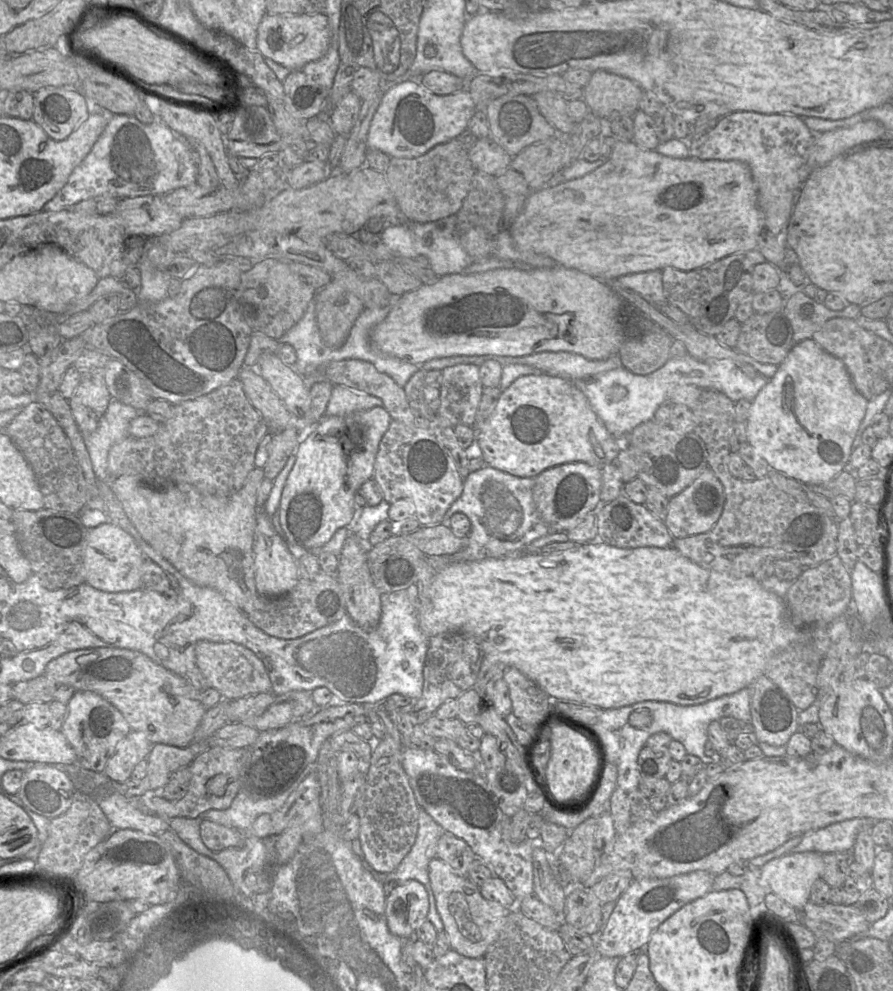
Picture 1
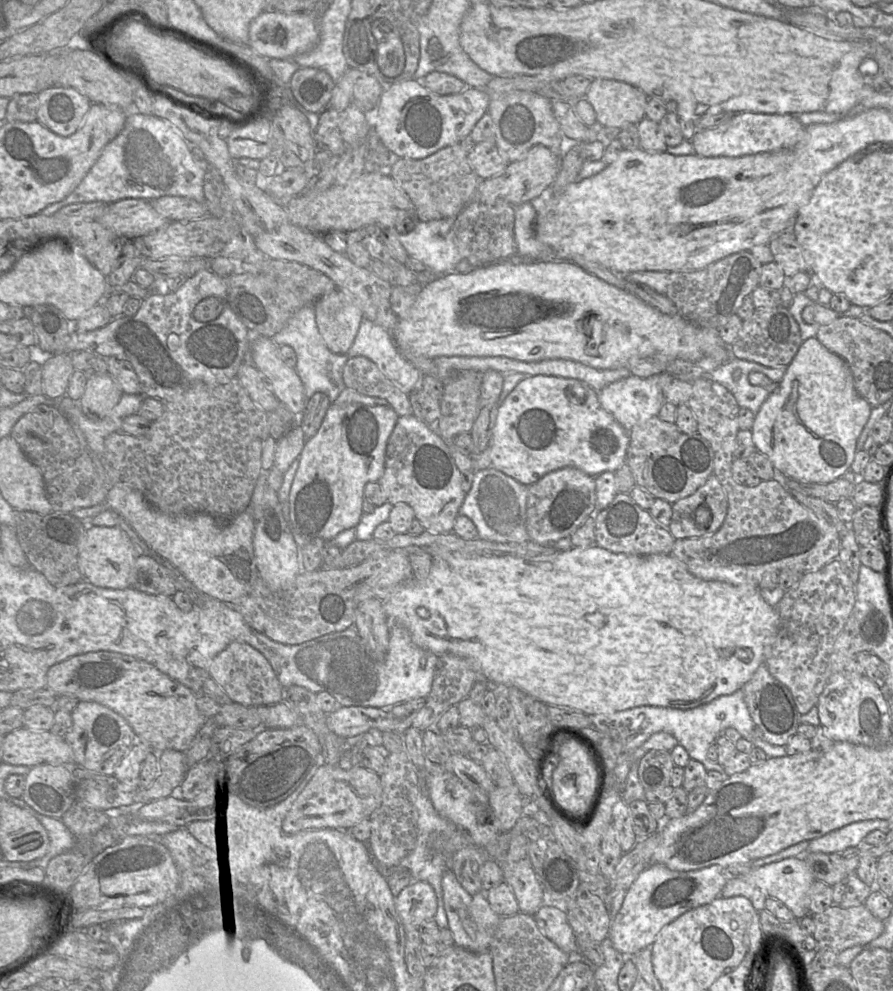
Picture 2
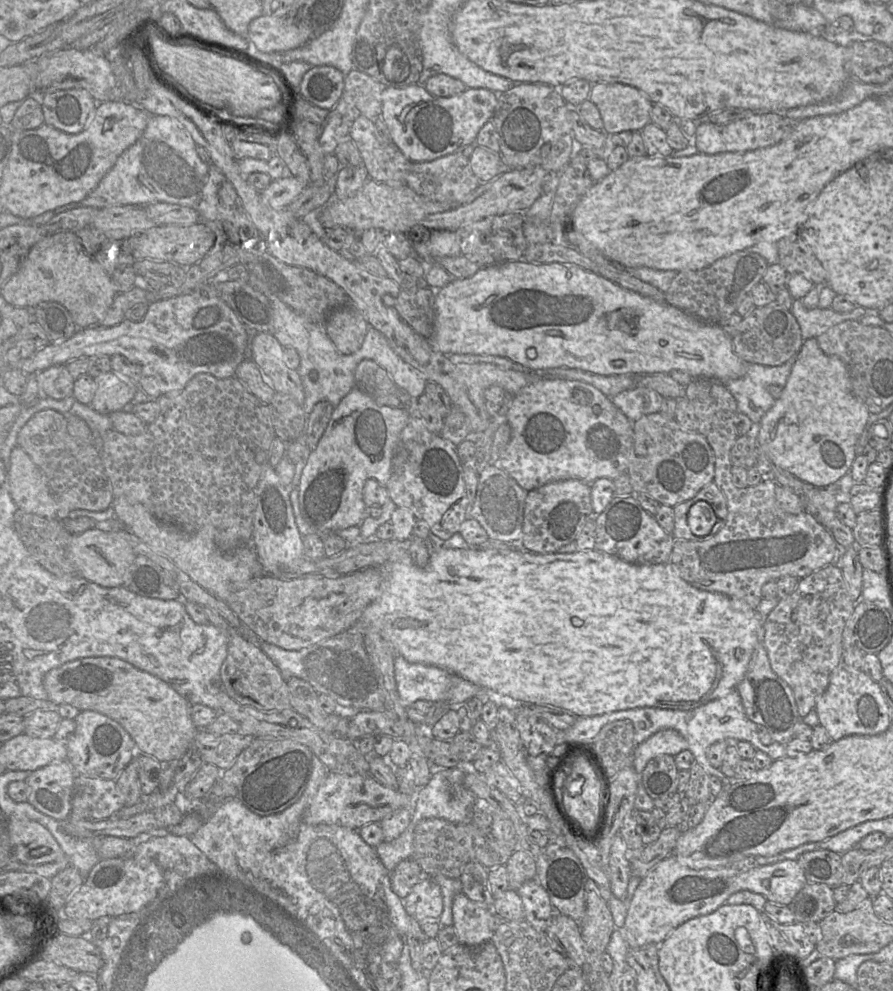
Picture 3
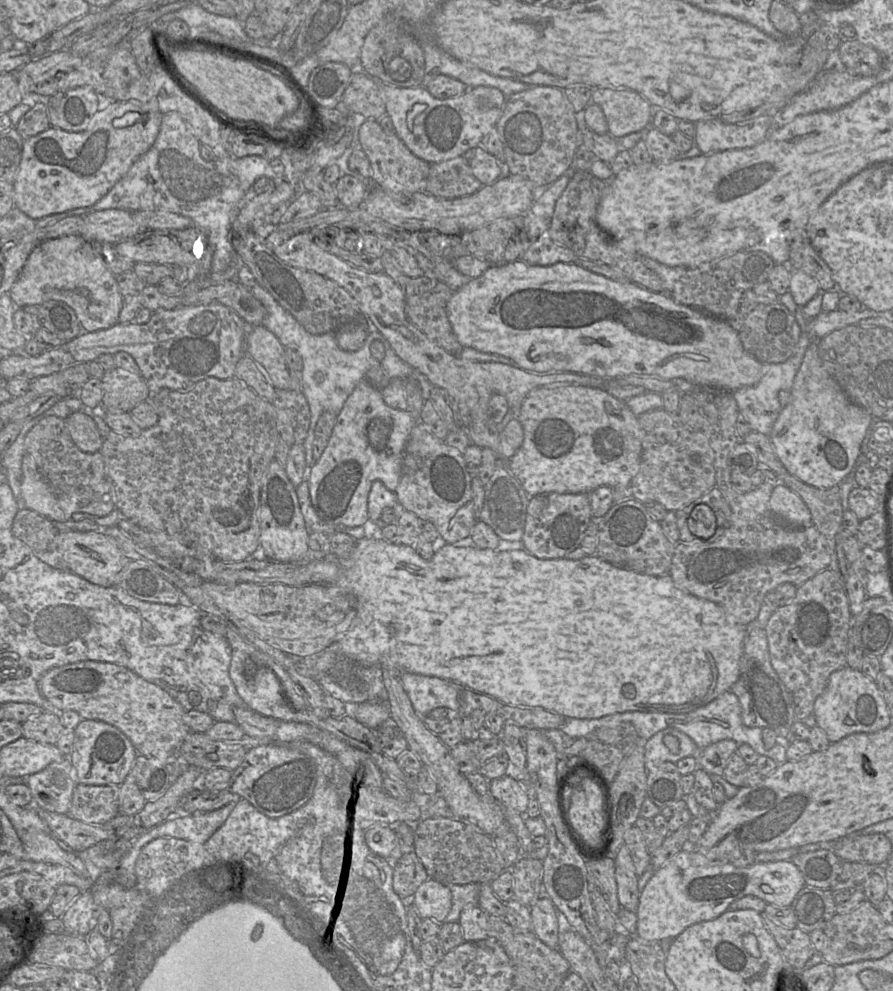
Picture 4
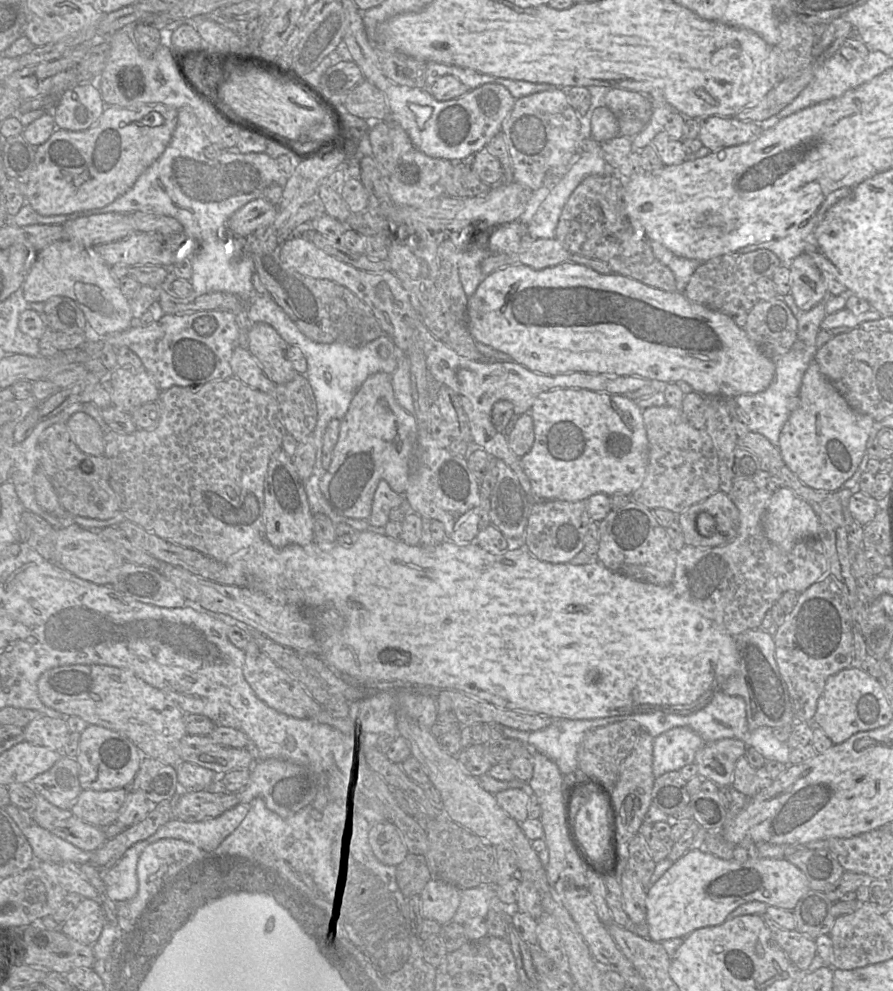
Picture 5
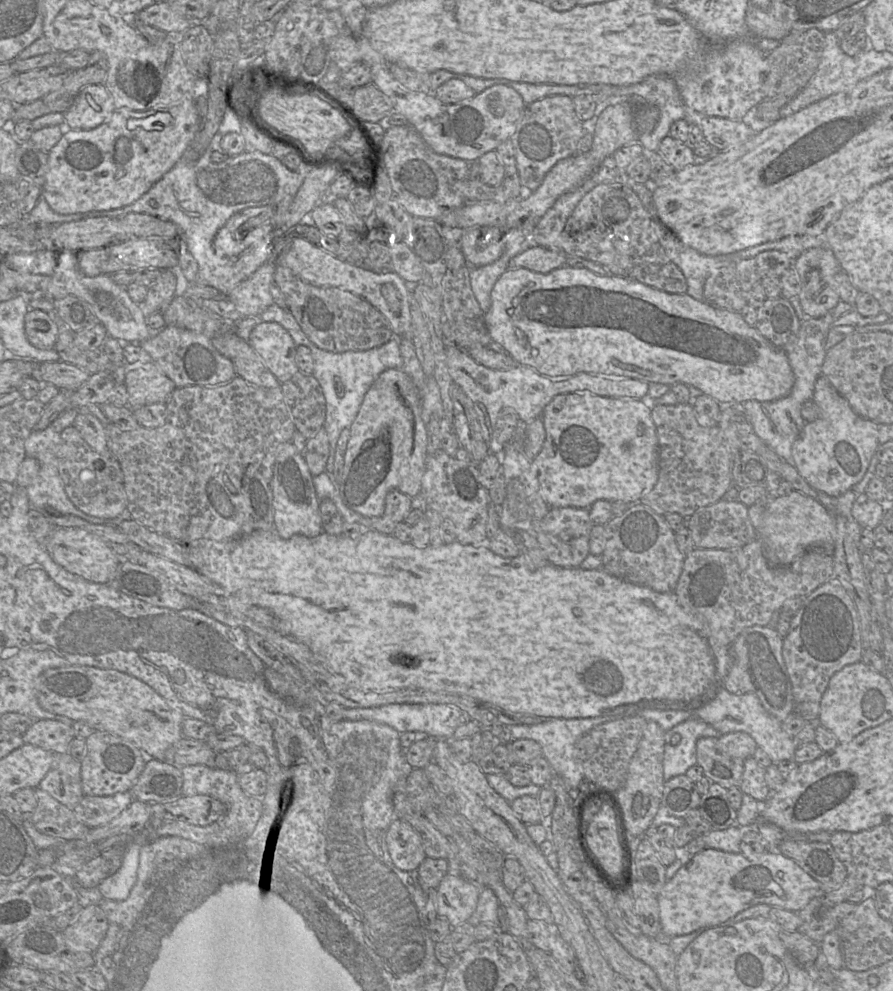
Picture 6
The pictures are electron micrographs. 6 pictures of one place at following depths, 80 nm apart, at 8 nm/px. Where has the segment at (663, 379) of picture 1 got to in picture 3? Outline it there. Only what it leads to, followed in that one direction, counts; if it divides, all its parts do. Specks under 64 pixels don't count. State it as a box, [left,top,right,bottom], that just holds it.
[611,356,796,425]

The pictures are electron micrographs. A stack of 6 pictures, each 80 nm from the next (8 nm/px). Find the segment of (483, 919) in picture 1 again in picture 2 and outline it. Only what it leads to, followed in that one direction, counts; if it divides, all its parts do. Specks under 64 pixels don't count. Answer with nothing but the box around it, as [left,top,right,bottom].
[441,869,501,952]

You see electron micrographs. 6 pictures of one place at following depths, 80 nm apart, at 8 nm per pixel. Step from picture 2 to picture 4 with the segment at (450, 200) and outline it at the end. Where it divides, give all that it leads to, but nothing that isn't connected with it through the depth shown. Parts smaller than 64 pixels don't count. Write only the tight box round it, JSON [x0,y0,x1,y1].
[424,156,483,199]

